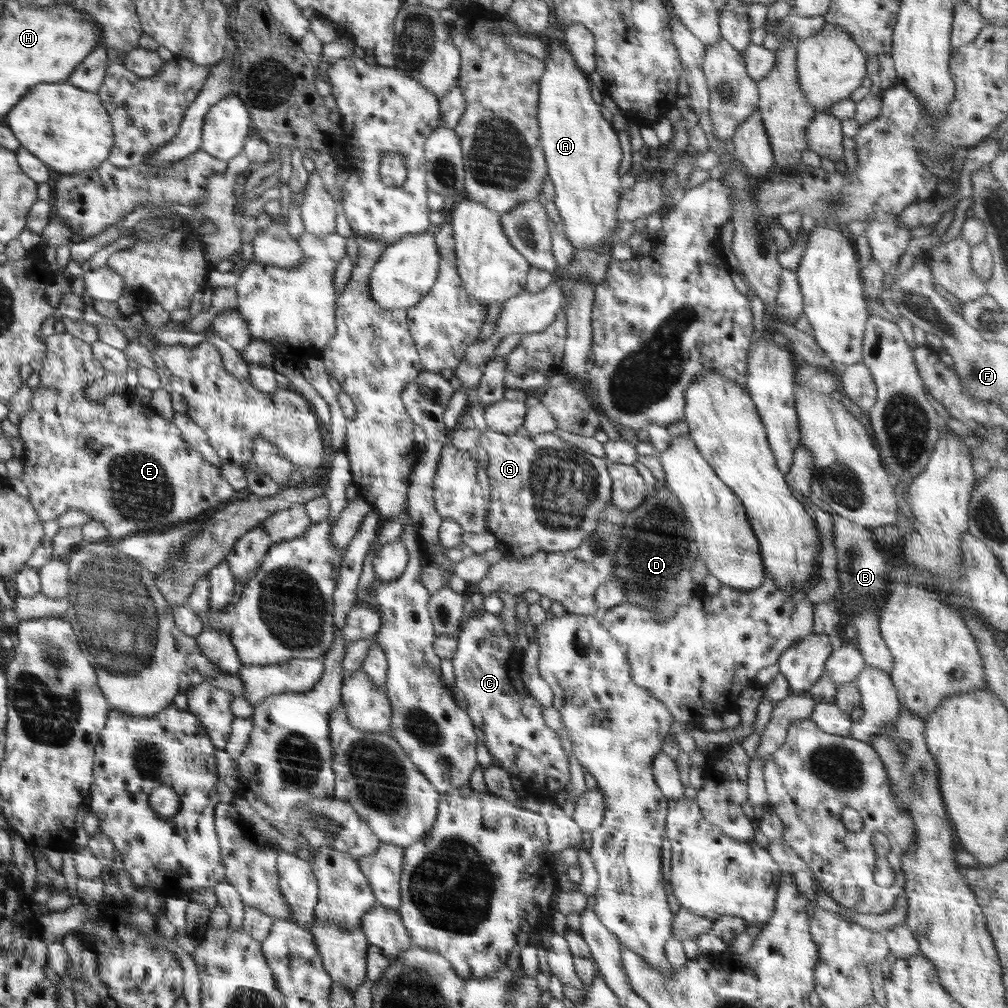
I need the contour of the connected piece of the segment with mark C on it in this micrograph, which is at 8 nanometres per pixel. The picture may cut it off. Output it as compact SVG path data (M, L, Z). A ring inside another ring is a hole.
M480 610L469 619L463 619L456 634L457 649L451 662L454 667L454 690L464 706L473 725L480 734L480 739L488 747L494 758L494 764L514 779L515 783L527 790L542 804L556 802L556 793L566 788L571 780L569 761L560 746L560 737L546 726L542 719L542 705L532 697L526 684L522 681L520 669L523 649L511 644L509 636L503 631L503 620L496 614Z

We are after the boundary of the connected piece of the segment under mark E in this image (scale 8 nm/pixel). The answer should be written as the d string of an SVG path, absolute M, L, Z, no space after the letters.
M66 332L50 336L46 343L49 354L39 372L39 385L33 392L30 410L21 415L18 424L26 444L21 480L42 524L68 510L83 510L108 529L108 536L126 538L162 532L202 512L215 513L222 500L234 496L234 489L220 473L222 467L204 460L182 439L174 422L162 418L154 407L140 404L130 393L114 393L100 402L91 402L85 396L85 386L106 374L102 364L94 359L92 344Z

